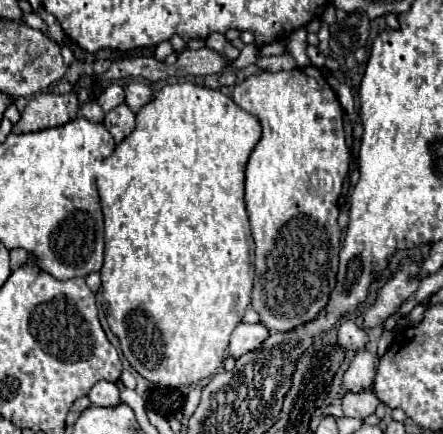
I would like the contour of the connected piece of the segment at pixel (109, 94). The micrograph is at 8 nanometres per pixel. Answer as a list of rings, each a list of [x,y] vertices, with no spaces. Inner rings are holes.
[[[110,84],[110,86],[100,94],[100,98],[98,98],[96,102],[100,104],[100,108],[102,108],[104,112],[110,112],[112,108],[116,108],[118,104],[124,102],[124,88],[122,88],[120,84]]]

